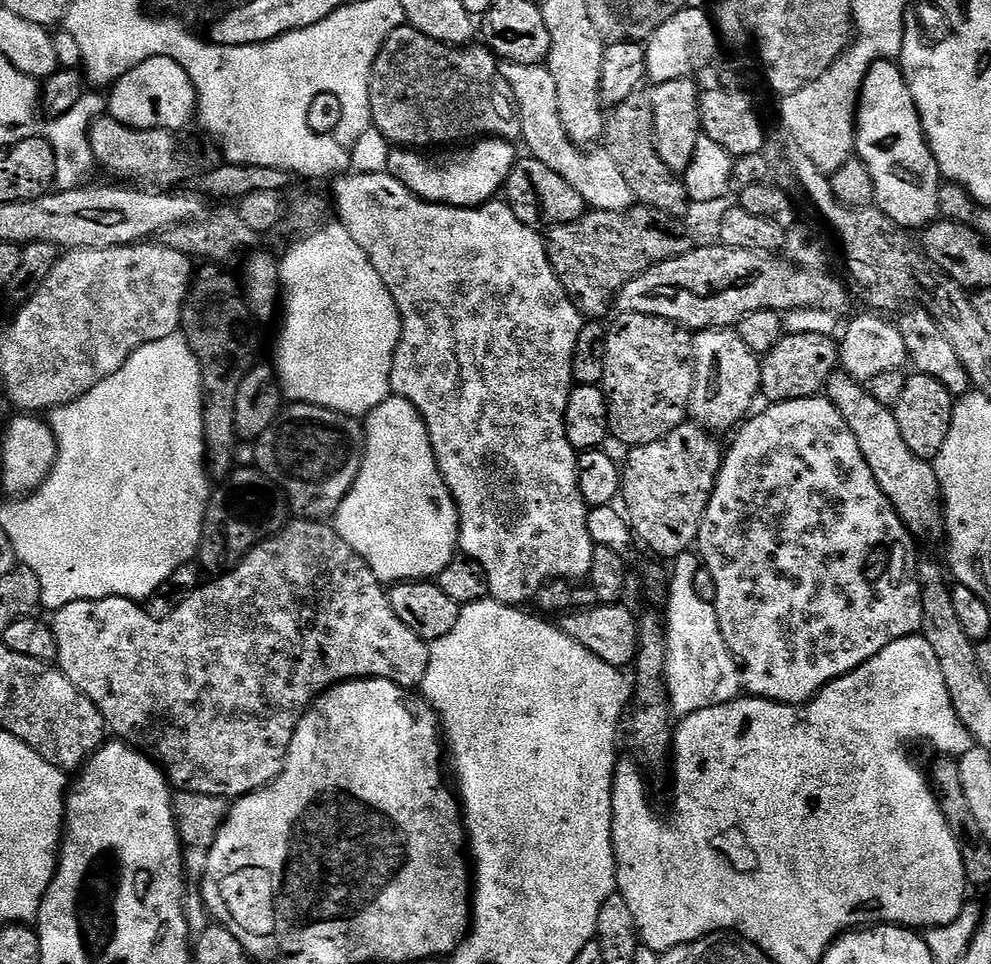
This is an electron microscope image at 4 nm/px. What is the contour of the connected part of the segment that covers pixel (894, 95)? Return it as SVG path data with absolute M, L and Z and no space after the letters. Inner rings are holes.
M875 60L868 67L860 85L860 95L856 106L856 142L855 155L870 170L870 178L874 182L875 207L881 208L895 224L905 230L921 229L937 219L937 192L942 183L940 167L932 156L932 148L928 145L928 137L920 121L920 113L910 94L908 80L904 70L896 60Z

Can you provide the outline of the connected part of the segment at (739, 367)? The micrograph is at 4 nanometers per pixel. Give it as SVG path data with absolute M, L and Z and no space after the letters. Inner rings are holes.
M707 328L695 333L692 362L692 397L688 403L691 419L709 430L735 429L749 415L748 407L760 392L761 357L742 342L739 331Z

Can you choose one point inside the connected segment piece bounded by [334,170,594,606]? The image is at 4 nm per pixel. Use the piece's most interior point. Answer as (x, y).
(487, 333)

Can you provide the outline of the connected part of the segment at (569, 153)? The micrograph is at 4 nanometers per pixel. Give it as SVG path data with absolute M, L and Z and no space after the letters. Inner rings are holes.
M500 60L500 73L512 91L516 102L516 115L520 118L522 143L538 162L546 162L554 174L562 174L578 194L582 194L585 205L597 212L624 212L633 207L634 199L626 181L619 173L618 165L602 146L581 150L563 129L558 112L558 93L553 75L544 64L519 64Z

